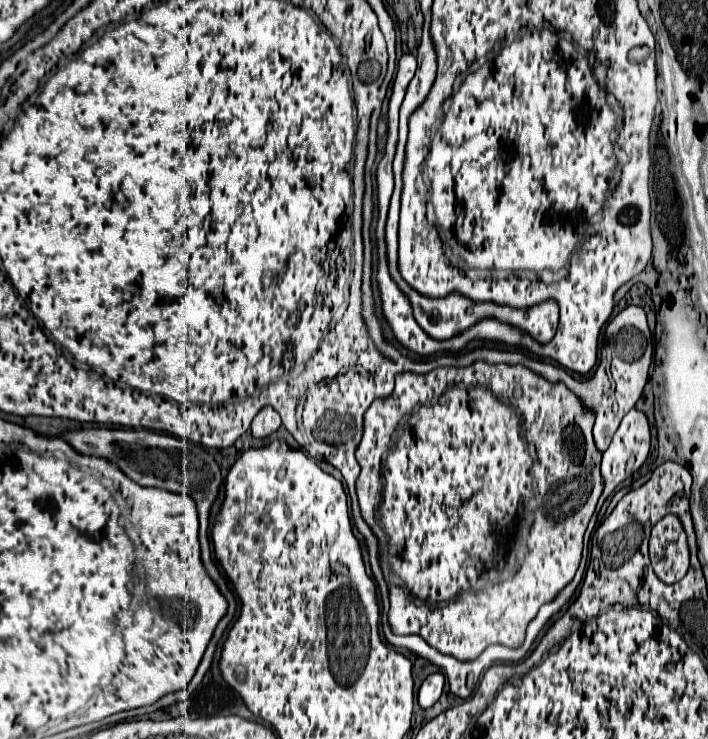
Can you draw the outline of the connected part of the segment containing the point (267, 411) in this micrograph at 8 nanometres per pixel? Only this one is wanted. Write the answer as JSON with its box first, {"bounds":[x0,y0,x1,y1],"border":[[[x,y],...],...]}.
{"bounds":[251,406,281,438],"border":[[[265,406],[259,410],[259,414],[253,418],[251,422],[251,432],[255,438],[265,438],[269,436],[271,432],[275,432],[277,428],[281,426],[281,416],[271,408],[271,406]]]}

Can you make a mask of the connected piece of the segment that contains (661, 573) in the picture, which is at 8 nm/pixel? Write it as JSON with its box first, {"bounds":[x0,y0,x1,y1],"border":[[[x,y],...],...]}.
{"bounds":[649,514,689,582],"border":[[[669,514],[661,518],[649,540],[649,556],[655,574],[665,582],[679,582],[689,570],[689,544],[679,516]]]}

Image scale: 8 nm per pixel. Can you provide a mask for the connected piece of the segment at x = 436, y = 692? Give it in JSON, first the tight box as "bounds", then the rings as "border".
{"bounds":[417,672,445,708],"border":[[[437,672],[437,674],[427,676],[425,682],[421,684],[419,692],[417,692],[417,700],[419,700],[421,708],[431,708],[439,700],[439,696],[443,692],[443,686],[445,686],[445,676],[443,674]]]}

